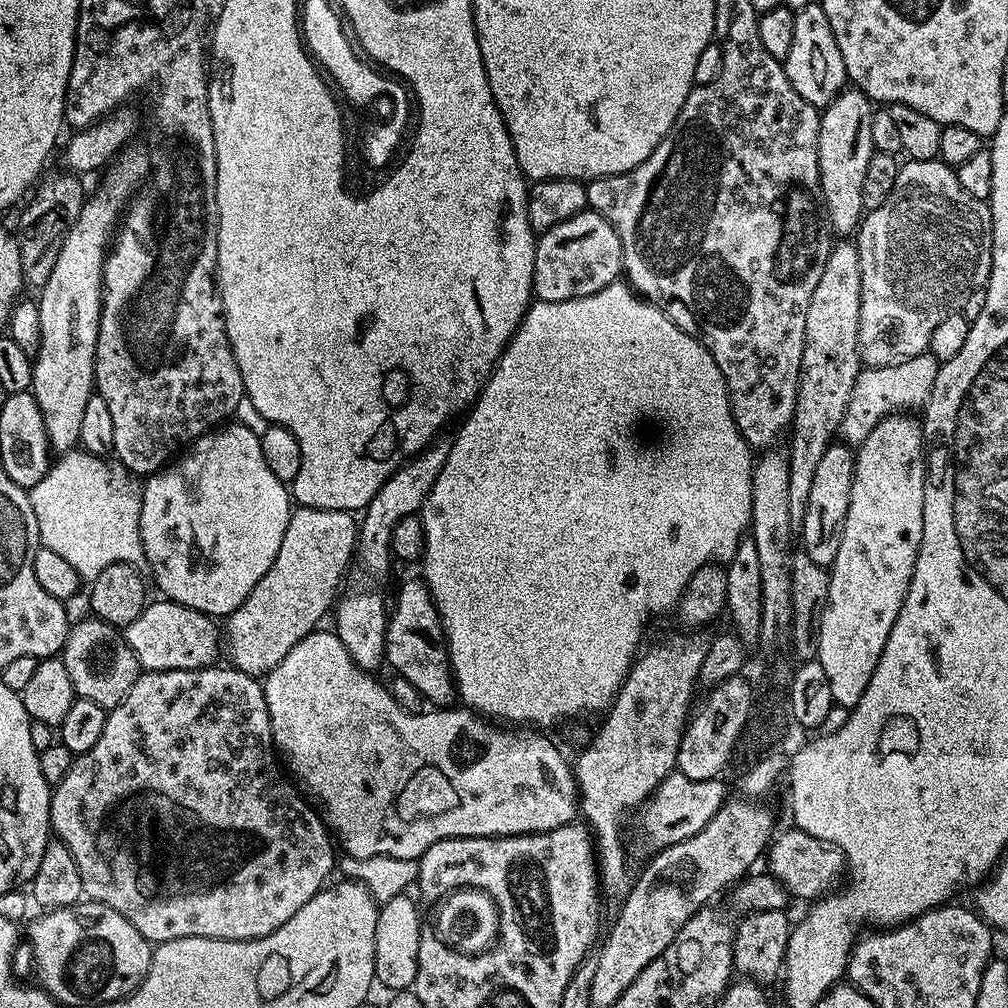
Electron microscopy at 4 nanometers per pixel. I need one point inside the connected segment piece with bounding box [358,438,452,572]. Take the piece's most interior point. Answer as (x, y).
(404, 494)

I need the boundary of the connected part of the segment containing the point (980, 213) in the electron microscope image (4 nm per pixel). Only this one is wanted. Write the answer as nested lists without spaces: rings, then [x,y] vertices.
[[[939,158],[905,159],[890,198],[882,206],[865,211],[854,243],[862,270],[860,358],[870,368],[894,366],[929,351],[938,322],[952,312],[961,311],[966,298],[987,285],[992,269],[992,210],[985,201],[962,190],[953,165]]]

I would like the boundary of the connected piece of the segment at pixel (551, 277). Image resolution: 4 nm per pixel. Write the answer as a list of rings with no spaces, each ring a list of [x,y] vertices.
[[[585,210],[539,233],[534,254],[532,291],[536,300],[566,302],[598,294],[621,279],[624,255],[614,226],[602,214]]]

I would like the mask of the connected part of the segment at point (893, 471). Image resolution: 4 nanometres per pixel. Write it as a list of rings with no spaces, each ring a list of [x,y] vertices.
[[[908,414],[886,417],[855,449],[856,465],[854,482],[850,490],[850,510],[846,510],[846,522],[842,526],[842,546],[838,546],[838,558],[830,569],[830,594],[828,605],[820,619],[820,641],[816,651],[822,670],[830,681],[833,704],[851,709],[862,698],[862,690],[870,686],[870,674],[882,658],[882,646],[890,638],[890,630],[902,610],[910,578],[914,574],[914,562],[922,542],[922,510],[924,509],[924,479],[928,473],[924,451],[924,430],[919,419],[911,420]]]

